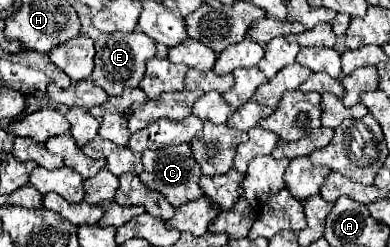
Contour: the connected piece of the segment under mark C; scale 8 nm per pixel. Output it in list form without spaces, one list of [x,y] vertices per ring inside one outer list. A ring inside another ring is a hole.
[[[178,144],[174,148],[164,148],[164,150],[148,150],[142,154],[142,162],[144,162],[144,172],[138,176],[140,182],[150,188],[150,190],[156,190],[160,194],[166,196],[166,200],[176,208],[176,206],[182,206],[184,202],[190,202],[190,200],[196,200],[200,198],[204,192],[202,188],[198,186],[198,180],[200,180],[200,166],[198,162],[192,158],[192,152],[190,152],[190,146],[188,144]]]

